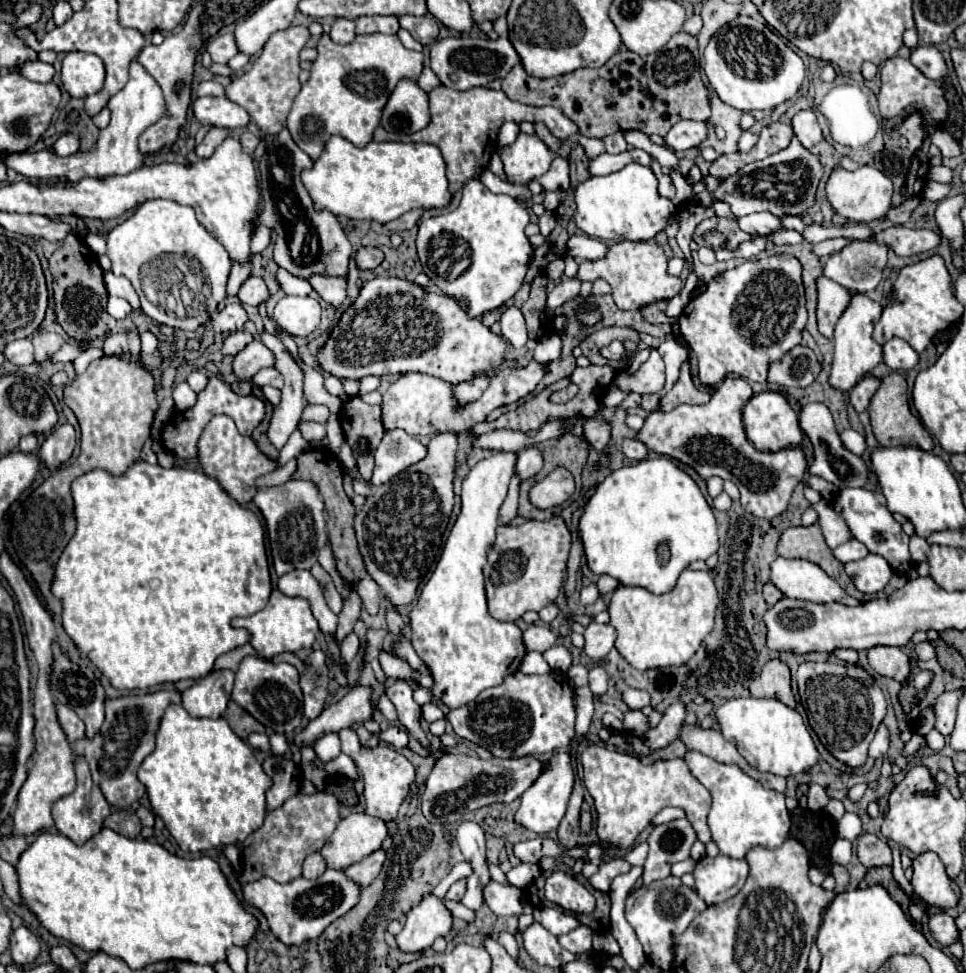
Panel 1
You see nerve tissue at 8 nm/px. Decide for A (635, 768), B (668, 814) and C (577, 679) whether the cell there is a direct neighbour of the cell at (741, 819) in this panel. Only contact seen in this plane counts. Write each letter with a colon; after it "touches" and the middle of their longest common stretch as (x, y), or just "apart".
A: touches (707, 789)
B: apart
C: apart

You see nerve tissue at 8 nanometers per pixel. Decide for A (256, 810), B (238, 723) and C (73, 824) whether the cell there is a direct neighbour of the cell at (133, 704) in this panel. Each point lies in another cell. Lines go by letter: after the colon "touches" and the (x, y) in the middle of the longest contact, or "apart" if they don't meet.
A: touches (154, 746)
B: apart
C: touches (94, 779)

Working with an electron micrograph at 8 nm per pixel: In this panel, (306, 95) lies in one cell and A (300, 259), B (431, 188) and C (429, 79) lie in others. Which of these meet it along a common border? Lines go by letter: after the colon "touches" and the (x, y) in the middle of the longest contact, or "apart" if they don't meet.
A: touches (298, 145)
B: touches (346, 140)
C: touches (419, 74)

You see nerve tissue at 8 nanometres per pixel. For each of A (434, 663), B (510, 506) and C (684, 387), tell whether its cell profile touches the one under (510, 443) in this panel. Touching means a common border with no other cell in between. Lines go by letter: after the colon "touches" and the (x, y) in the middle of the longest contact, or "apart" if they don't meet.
A: touches (508, 451)
B: apart
C: apart

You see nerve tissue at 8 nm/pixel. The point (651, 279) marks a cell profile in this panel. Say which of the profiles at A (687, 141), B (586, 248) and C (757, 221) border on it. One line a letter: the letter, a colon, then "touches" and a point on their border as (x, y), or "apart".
A: apart
B: touches (597, 258)
C: apart

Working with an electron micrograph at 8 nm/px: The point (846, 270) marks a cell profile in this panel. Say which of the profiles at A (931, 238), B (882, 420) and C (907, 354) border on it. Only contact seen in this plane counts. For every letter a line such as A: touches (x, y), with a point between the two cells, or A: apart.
A: touches (880, 242)
B: apart
C: apart

